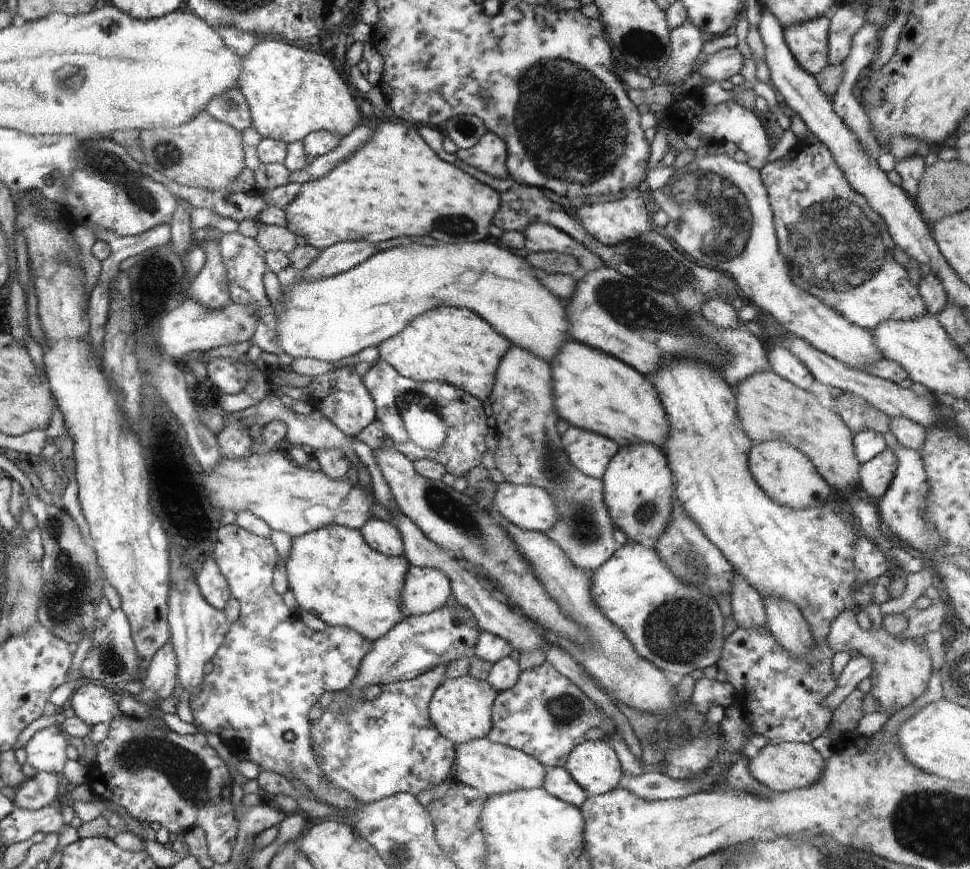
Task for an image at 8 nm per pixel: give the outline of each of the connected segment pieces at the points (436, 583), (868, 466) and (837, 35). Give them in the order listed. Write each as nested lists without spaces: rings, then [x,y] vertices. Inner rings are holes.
[[[410,565],[400,594],[402,614],[405,617],[430,614],[442,608],[450,595],[450,580],[442,572]]]
[[[890,448],[860,465],[860,484],[866,498],[875,502],[884,496],[894,480],[896,465],[896,455]]]
[[[839,4],[834,9],[835,13],[829,19],[828,33],[828,62],[830,65],[843,64],[852,50],[852,38],[866,23],[865,12],[860,6],[842,6]]]

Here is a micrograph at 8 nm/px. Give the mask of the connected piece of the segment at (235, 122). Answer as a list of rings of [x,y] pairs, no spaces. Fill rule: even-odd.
[[[239,88],[228,90],[218,98],[212,98],[206,106],[206,111],[216,120],[225,122],[238,132],[252,126],[250,108]]]

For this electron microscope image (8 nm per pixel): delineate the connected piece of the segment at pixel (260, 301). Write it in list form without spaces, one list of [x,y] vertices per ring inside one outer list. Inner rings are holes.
[[[203,227],[198,230],[194,230],[194,238],[196,243],[201,245],[206,238],[210,240],[218,240],[220,244],[220,249],[223,253],[224,266],[226,266],[227,278],[228,278],[228,288],[231,302],[236,302],[236,304],[244,304],[244,306],[252,306],[258,314],[258,322],[256,322],[256,330],[254,336],[249,340],[251,344],[258,344],[264,352],[270,352],[270,354],[275,354],[280,362],[280,368],[286,372],[292,371],[291,364],[292,356],[286,354],[282,350],[282,346],[278,343],[278,338],[276,338],[276,316],[274,307],[271,305],[269,298],[265,296],[263,278],[266,272],[267,264],[265,262],[265,250],[262,250],[256,239],[245,237],[238,231],[232,233],[223,233],[220,229],[212,227]]]

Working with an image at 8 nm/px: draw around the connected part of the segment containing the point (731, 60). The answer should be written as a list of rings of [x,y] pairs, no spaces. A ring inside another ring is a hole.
[[[727,48],[708,56],[697,72],[704,82],[728,80],[732,75],[740,73],[743,63],[744,55],[738,48]]]

